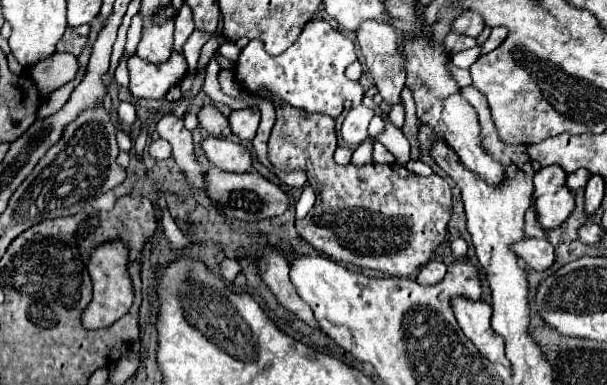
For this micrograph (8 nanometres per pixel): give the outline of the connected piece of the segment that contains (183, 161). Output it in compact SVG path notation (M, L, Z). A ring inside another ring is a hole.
M166 114L158 122L156 132L160 134L160 138L164 138L164 140L170 142L170 146L172 146L172 158L182 168L182 172L188 178L190 186L194 190L200 190L202 192L202 186L204 186L204 170L200 168L200 164L194 158L192 134L184 128L182 118L176 118L172 114Z

